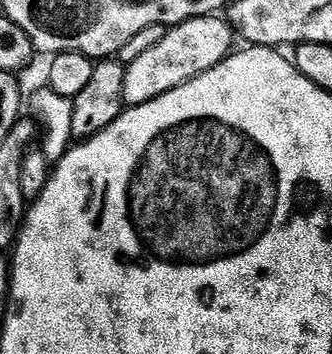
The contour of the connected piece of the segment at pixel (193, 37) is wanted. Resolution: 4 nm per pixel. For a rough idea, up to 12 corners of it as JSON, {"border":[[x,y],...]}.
{"border":[[225,16],[167,28],[126,66],[123,102],[143,105],[229,57]]}

